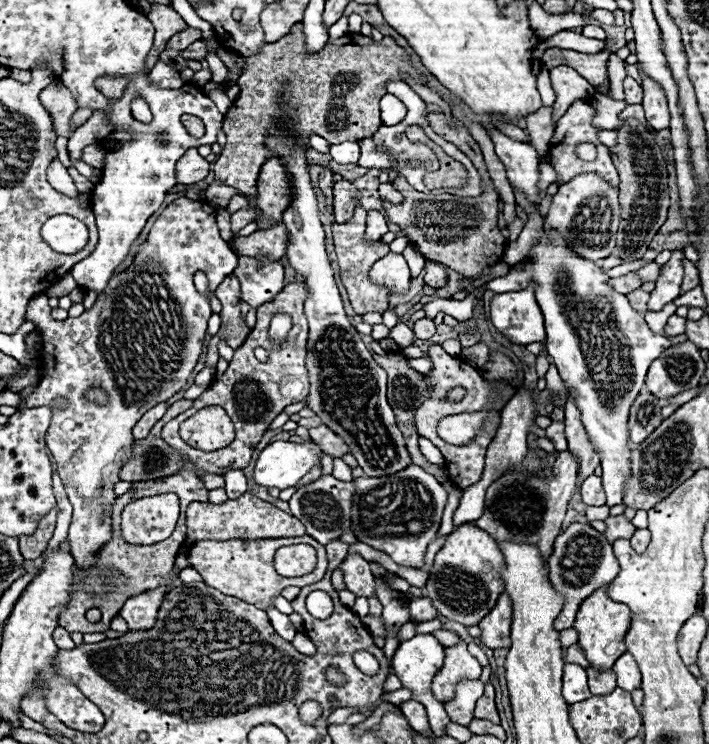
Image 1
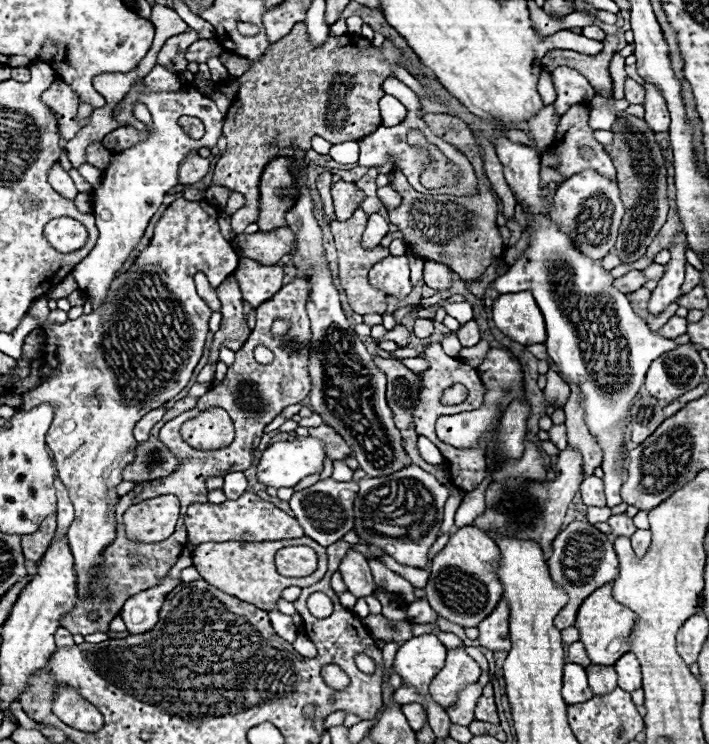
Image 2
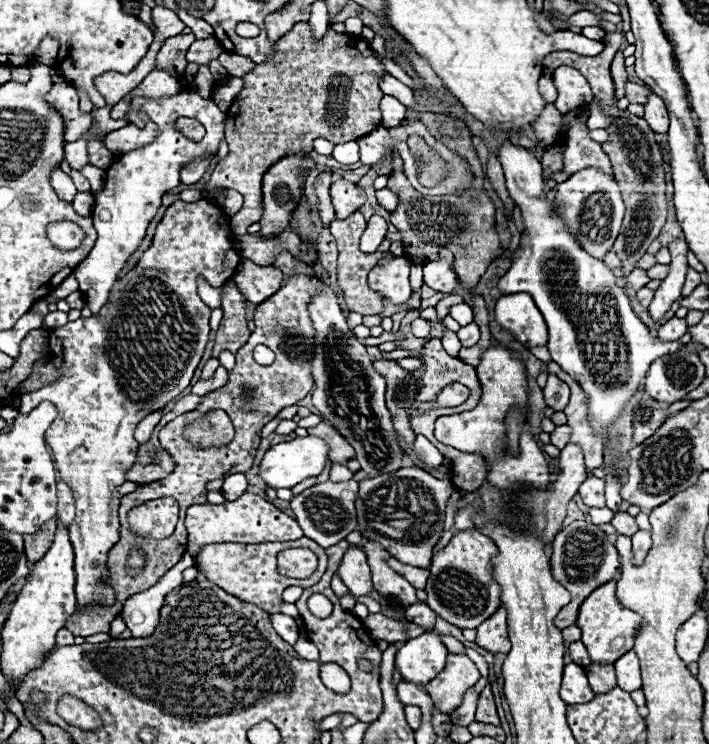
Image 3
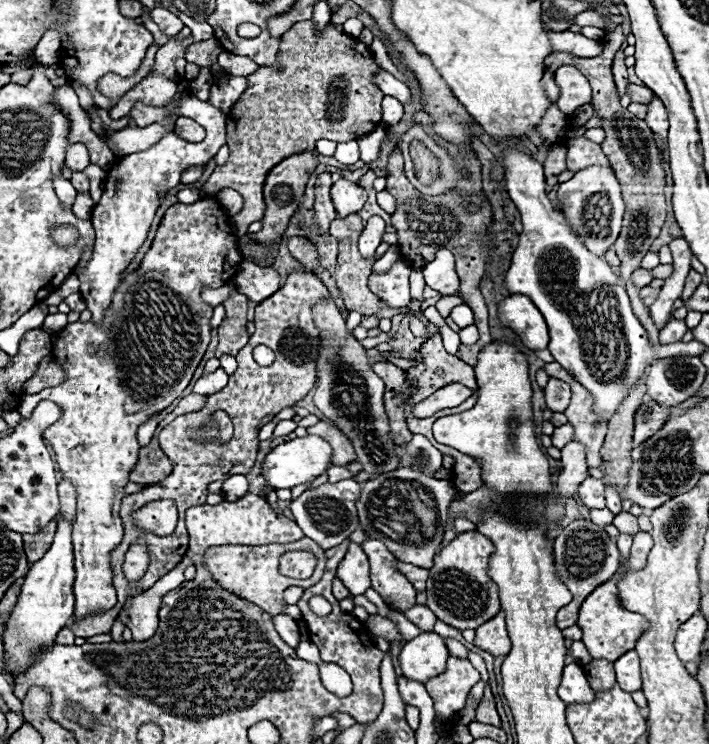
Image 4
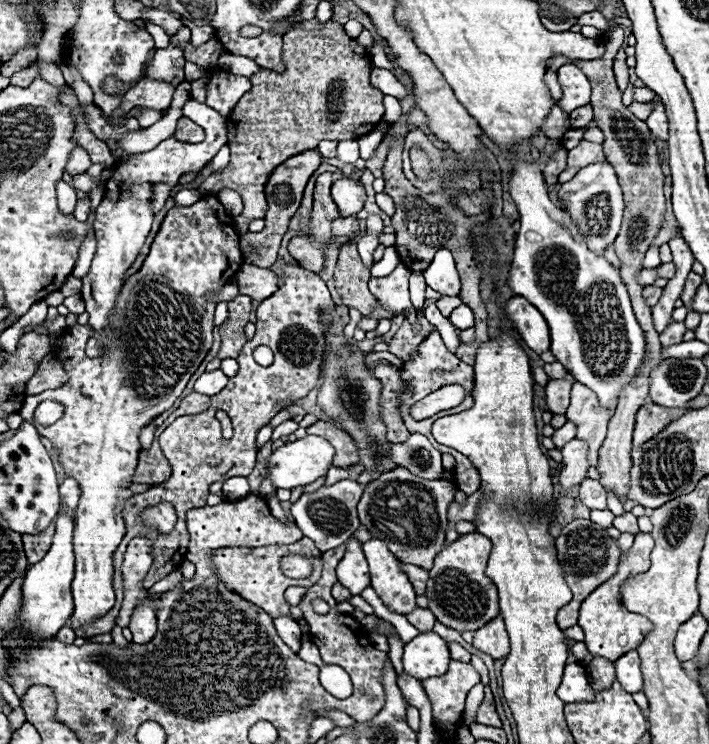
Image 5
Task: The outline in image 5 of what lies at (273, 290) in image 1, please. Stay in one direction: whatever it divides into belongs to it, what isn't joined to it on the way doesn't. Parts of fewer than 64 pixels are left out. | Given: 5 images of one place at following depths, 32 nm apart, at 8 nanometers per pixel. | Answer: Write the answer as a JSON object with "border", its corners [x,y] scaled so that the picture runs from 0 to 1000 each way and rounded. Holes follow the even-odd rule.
{"border":[[[341,355],[336,371],[339,371],[339,376],[336,376],[339,395],[353,398],[355,403],[370,406],[372,401],[384,398],[392,390],[392,374],[378,360]]]}

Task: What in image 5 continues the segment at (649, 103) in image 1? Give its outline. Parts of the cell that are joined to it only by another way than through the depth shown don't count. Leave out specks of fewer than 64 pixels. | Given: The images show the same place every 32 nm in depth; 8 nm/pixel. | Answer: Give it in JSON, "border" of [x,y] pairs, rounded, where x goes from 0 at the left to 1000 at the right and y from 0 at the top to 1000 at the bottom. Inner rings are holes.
{"border":[[[928,140],[928,142],[920,148],[920,153],[914,156],[911,167],[914,167],[917,177],[920,177],[928,188],[934,188],[934,191],[942,188],[942,161],[939,161],[939,153],[937,153],[934,140]]]}

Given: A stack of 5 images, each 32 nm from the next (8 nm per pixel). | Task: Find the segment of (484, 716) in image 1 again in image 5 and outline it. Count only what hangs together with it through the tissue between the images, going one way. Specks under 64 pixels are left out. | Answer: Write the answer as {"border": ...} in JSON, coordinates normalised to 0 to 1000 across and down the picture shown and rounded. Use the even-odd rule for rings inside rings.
{"border":[[[685,922],[685,935],[683,935],[683,944],[677,946],[674,952],[674,962],[671,962],[671,970],[674,973],[683,973],[683,976],[708,976],[702,960],[700,960],[700,952],[697,952],[697,935],[691,930],[691,925]]]}

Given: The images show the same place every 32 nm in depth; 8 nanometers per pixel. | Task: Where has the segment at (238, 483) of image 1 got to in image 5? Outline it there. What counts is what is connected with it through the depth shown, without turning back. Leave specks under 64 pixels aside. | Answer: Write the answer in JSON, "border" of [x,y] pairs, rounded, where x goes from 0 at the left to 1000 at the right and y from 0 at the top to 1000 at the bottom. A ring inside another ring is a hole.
{"border":[[[344,640],[339,642],[322,642],[316,648],[316,672],[333,672],[333,669],[344,669],[344,664],[353,661],[350,645]]]}

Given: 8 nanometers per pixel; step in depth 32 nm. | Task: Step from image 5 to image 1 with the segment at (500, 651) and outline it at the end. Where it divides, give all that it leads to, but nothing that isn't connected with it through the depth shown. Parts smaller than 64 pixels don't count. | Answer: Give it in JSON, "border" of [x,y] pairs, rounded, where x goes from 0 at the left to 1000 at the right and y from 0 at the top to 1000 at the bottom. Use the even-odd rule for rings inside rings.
{"border":[[[714,796],[700,809],[694,823],[677,833],[677,866],[688,868],[691,874],[700,871],[719,871],[719,836],[722,836],[722,817]]]}

